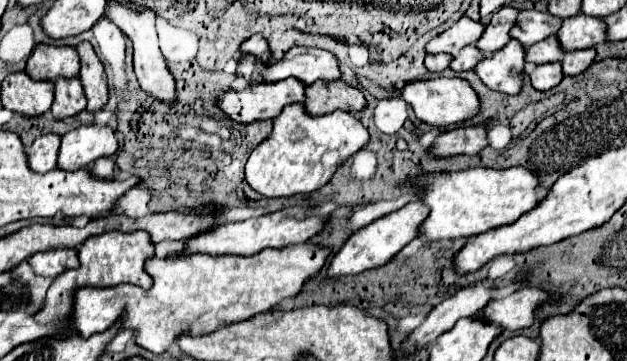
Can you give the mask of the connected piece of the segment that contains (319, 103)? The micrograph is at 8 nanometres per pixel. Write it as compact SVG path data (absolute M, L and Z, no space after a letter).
M317 80L305 88L303 106L309 116L331 114L333 110L357 112L365 106L365 98L361 90L345 84L343 80Z

